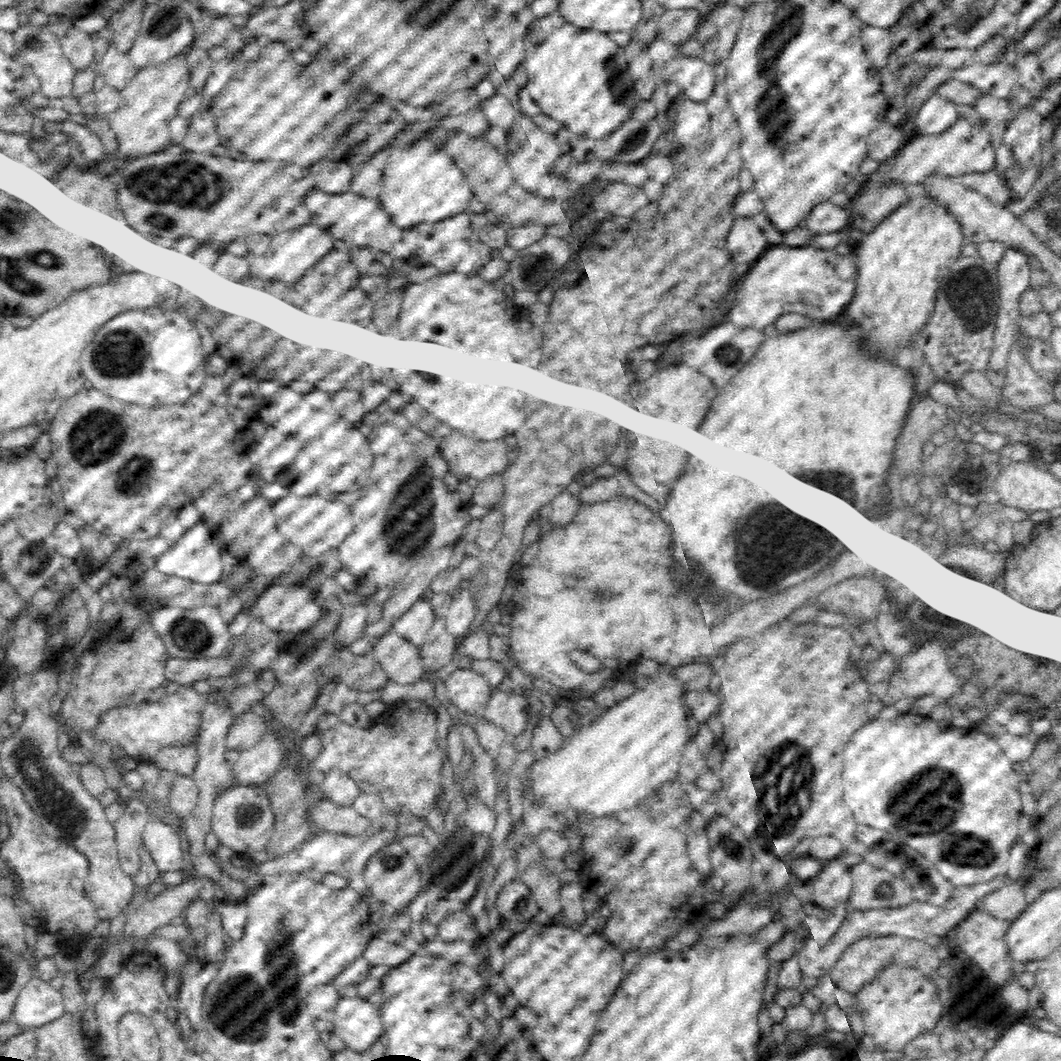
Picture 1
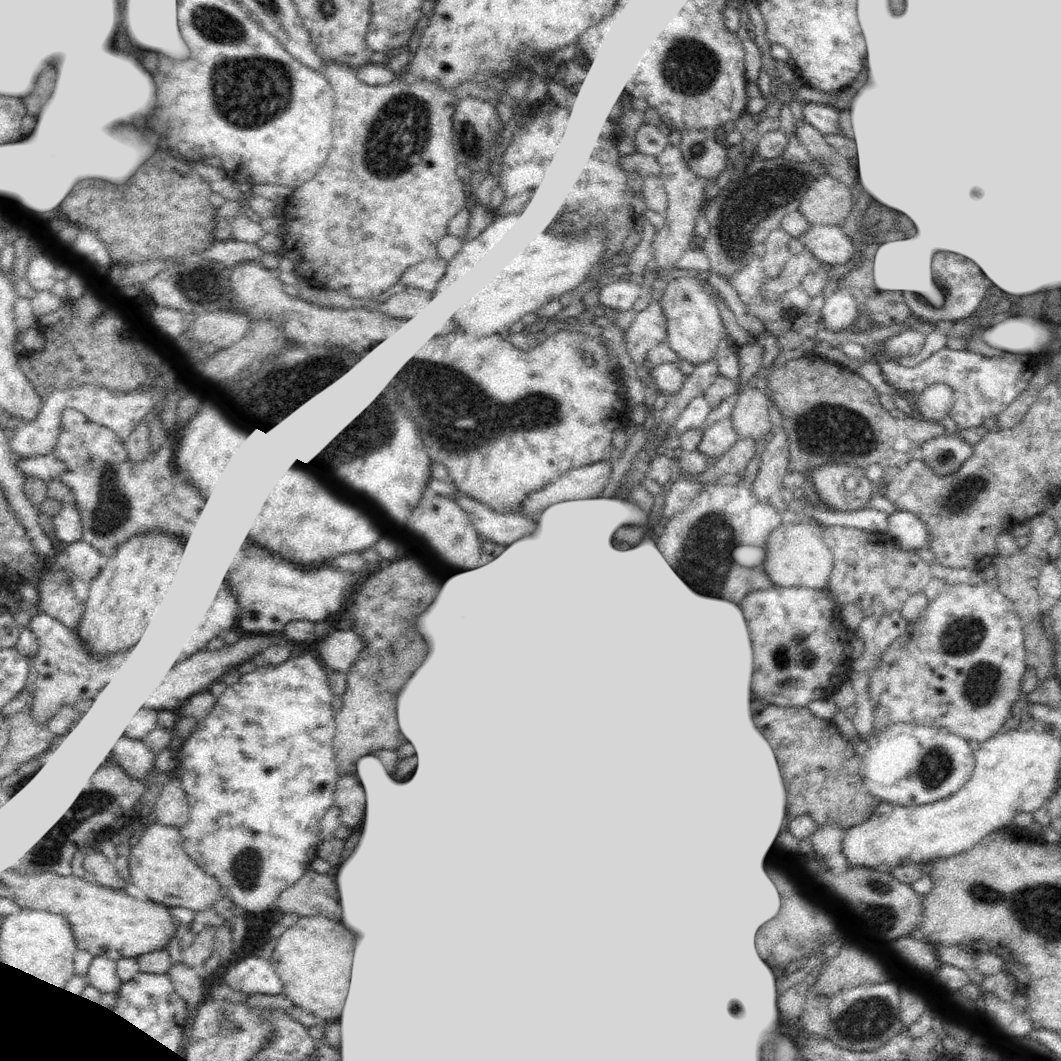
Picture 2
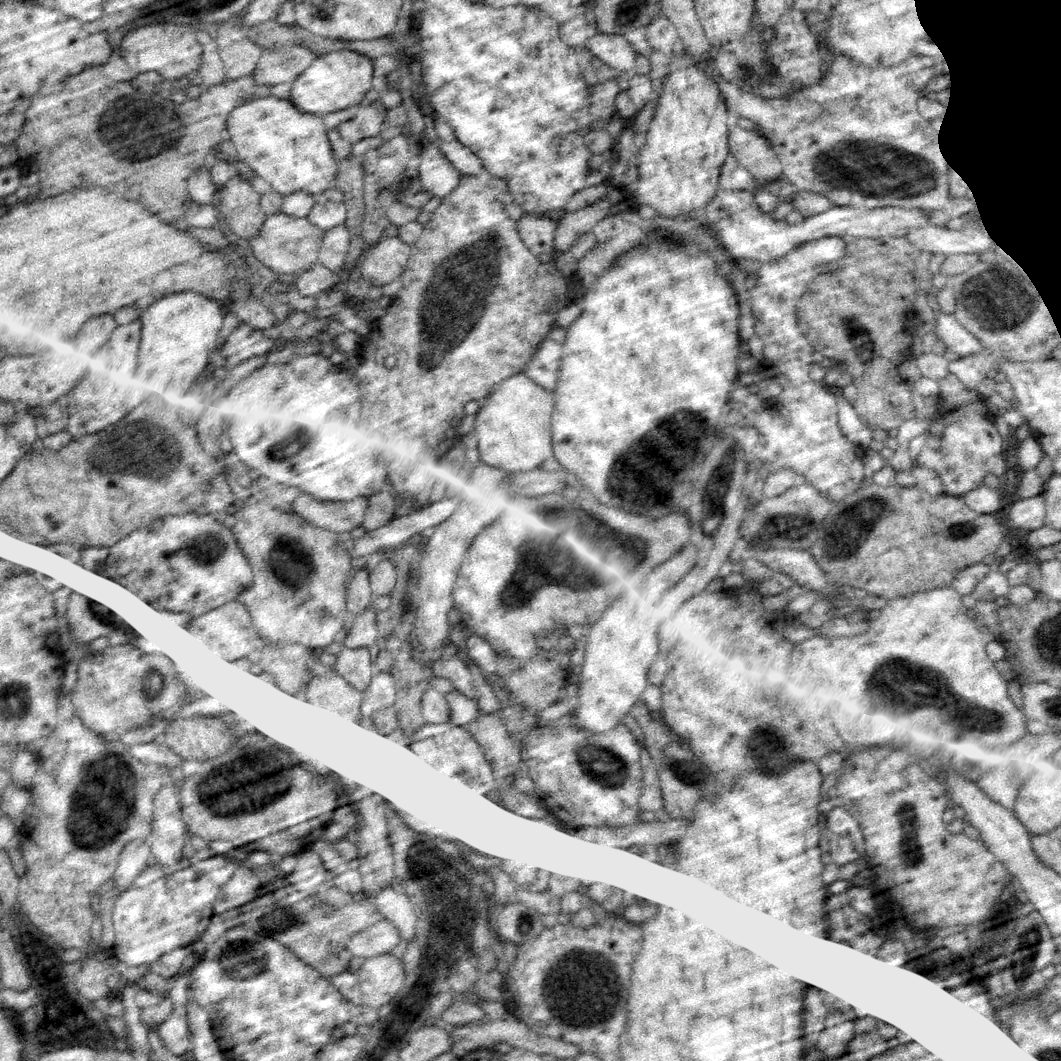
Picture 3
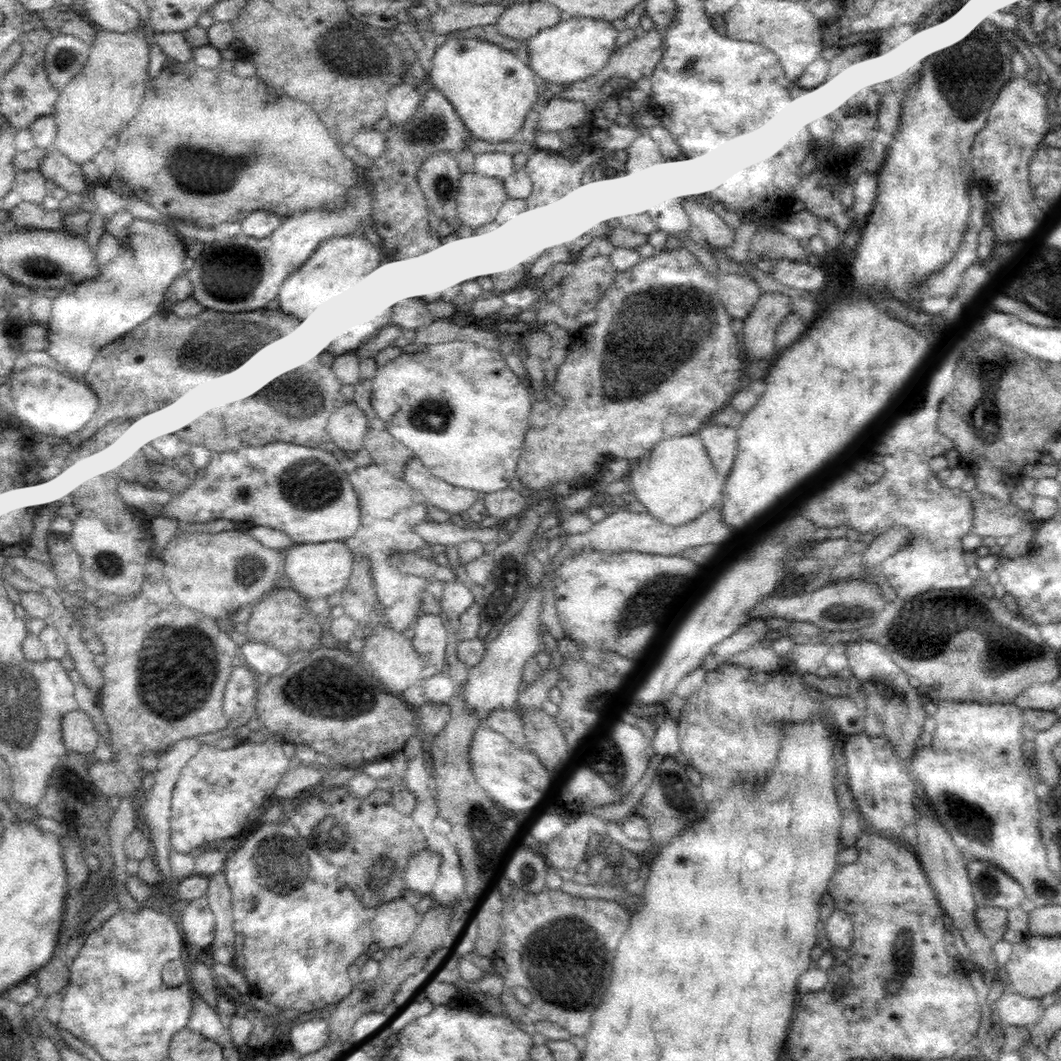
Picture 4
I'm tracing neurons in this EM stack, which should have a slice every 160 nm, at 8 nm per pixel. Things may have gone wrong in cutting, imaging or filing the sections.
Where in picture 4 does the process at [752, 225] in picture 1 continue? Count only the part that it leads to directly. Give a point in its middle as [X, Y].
[738, 294]

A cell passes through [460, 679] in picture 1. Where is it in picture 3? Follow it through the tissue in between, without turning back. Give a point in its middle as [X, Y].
[449, 756]

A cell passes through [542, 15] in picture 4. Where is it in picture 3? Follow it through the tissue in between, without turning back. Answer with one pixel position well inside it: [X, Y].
[282, 66]

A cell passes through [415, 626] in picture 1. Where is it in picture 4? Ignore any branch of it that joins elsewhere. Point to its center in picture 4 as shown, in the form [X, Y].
[429, 638]

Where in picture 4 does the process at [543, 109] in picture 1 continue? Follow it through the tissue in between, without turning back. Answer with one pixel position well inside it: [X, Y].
[491, 88]

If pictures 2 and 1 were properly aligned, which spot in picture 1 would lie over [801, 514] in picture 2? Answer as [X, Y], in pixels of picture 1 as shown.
[325, 557]

